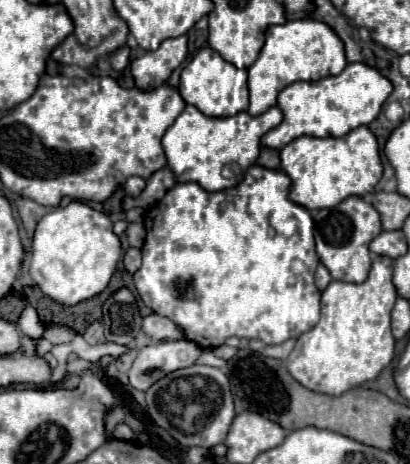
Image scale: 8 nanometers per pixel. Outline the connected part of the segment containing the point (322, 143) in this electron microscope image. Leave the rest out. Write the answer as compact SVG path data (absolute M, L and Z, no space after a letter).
M358 126L342 138L300 136L280 150L282 170L292 180L290 200L308 208L332 208L348 196L366 196L382 178L378 140L368 126Z

